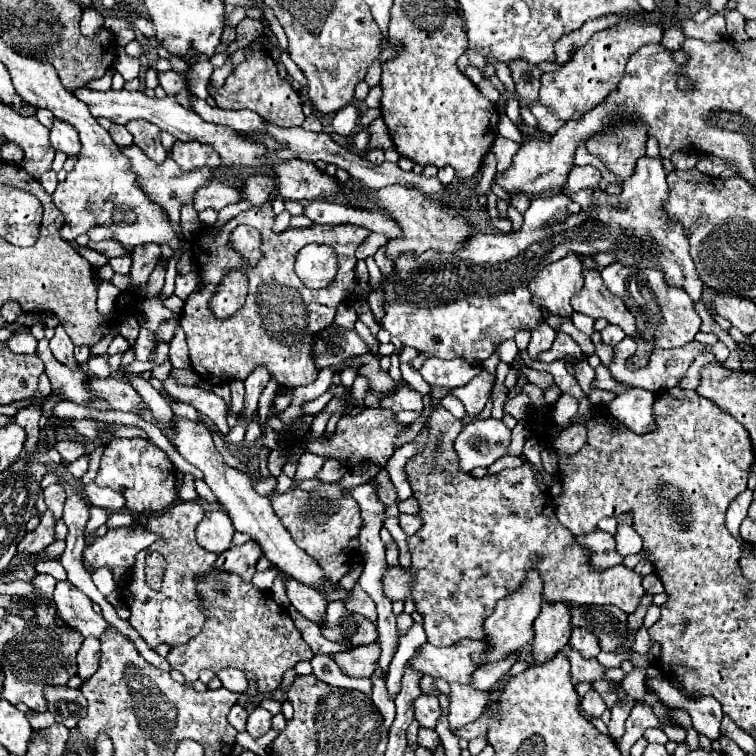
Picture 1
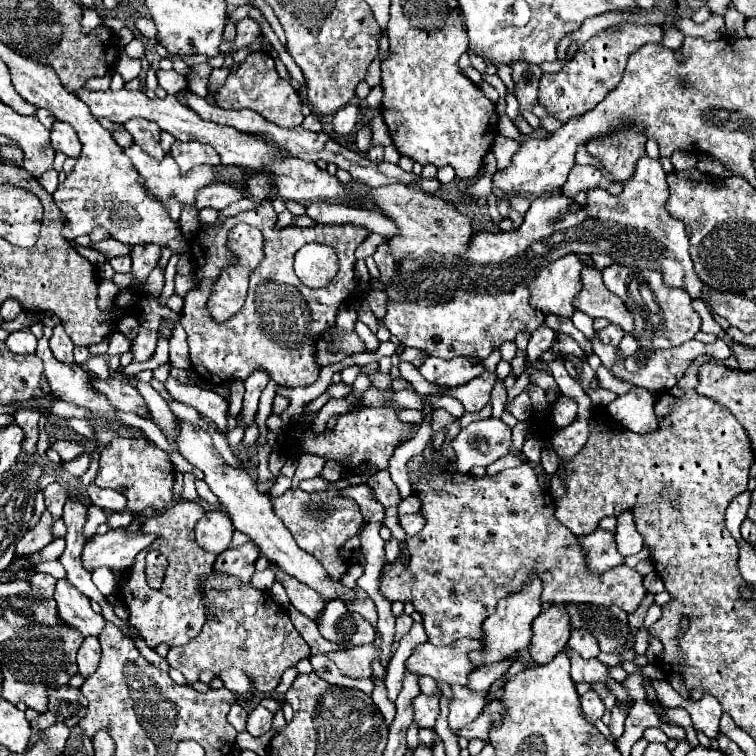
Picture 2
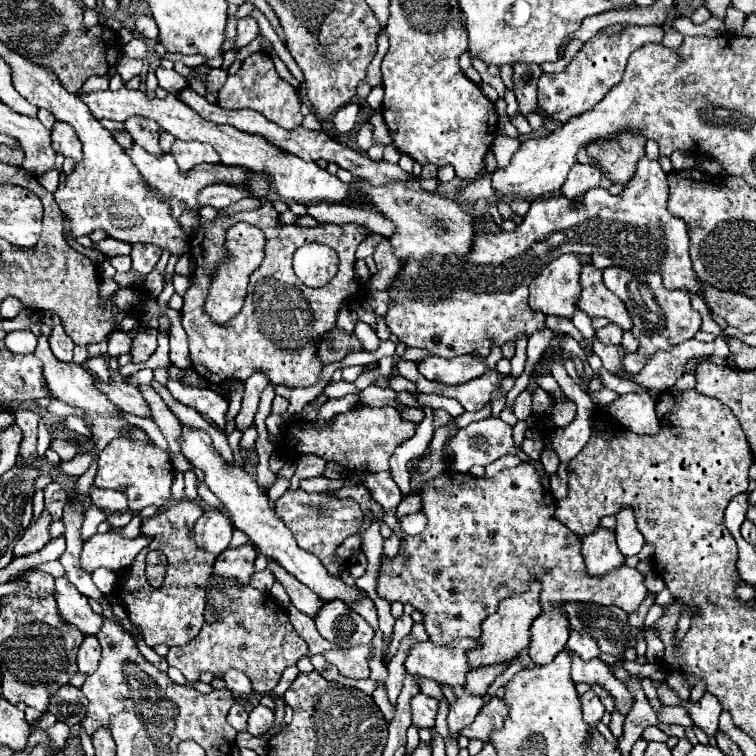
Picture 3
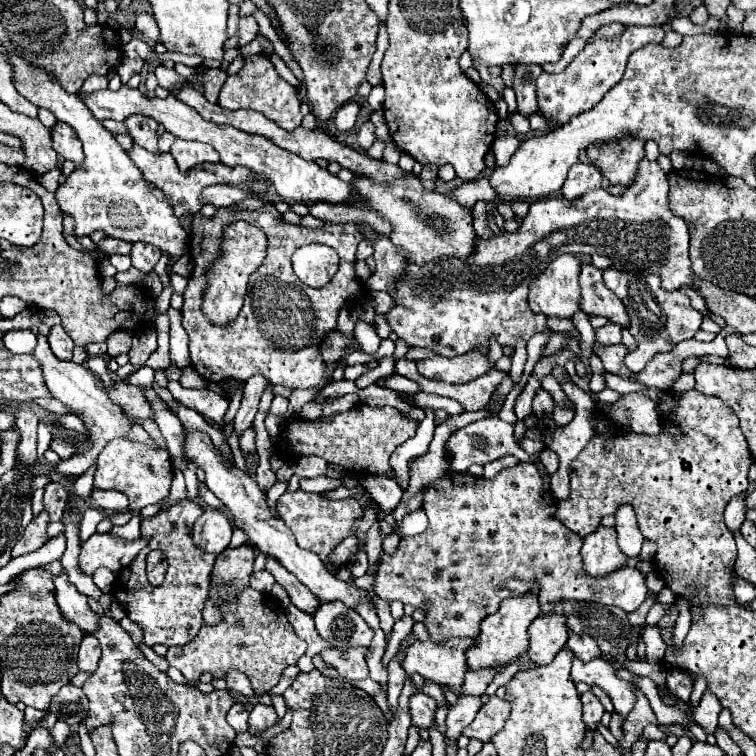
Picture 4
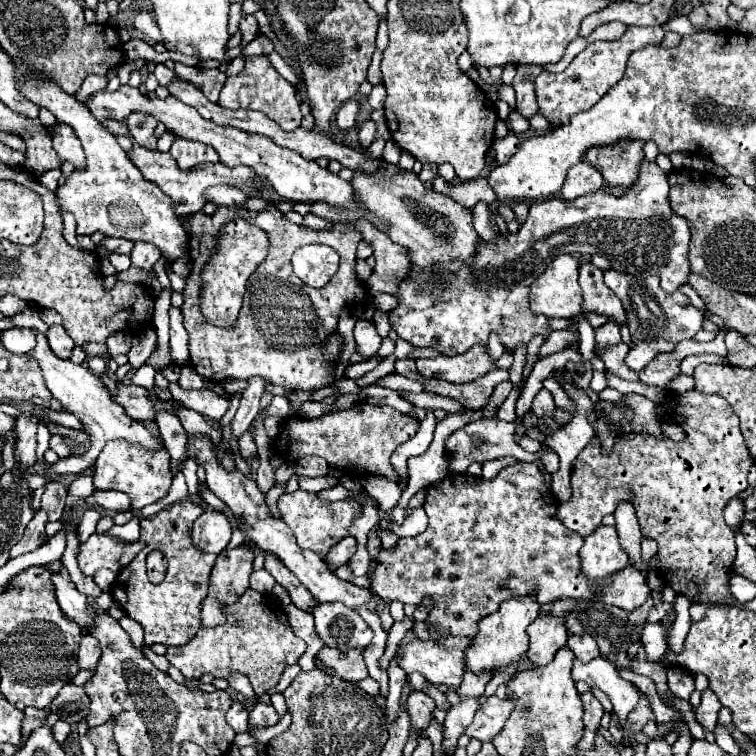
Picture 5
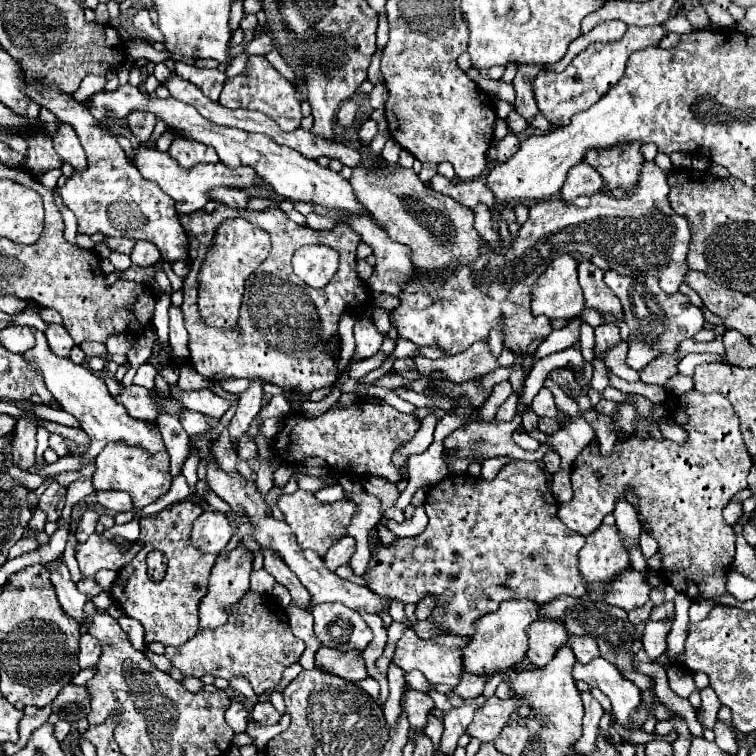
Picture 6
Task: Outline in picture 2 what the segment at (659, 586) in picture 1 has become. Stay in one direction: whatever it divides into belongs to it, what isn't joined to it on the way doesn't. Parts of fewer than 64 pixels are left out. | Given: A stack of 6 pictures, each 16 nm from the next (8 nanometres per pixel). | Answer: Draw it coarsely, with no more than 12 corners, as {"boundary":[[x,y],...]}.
{"boundary":[[655,571],[646,575],[643,582],[647,592],[654,595],[665,589]]}

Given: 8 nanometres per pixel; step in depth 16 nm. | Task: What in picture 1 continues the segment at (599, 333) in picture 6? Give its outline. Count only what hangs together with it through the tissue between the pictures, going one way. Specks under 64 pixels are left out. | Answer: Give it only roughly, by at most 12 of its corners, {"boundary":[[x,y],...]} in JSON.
{"boundary":[[608,324],[600,336],[604,344],[616,346],[626,334]]}

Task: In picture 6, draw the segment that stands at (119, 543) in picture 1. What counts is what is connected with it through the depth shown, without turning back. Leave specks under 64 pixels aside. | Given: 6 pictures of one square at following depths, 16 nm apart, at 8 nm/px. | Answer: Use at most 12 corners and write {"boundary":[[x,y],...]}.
{"boundary":[[92,534],[76,546],[82,578],[102,568],[120,570],[140,544],[122,552],[112,538]]}

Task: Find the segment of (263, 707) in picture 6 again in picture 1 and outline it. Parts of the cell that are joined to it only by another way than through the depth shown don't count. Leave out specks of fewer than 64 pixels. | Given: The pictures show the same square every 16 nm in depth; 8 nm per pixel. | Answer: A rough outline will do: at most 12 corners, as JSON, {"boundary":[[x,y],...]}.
{"boundary":[[258,706],[248,716],[248,732],[254,738],[272,728],[272,714]]}

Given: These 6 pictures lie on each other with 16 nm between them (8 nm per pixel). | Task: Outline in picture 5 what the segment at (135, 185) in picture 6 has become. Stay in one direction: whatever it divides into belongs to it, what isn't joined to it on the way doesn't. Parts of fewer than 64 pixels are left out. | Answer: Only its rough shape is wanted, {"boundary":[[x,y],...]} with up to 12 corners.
{"boundary":[[20,88],[70,124],[86,168],[56,190],[76,232],[146,240],[168,262],[188,234],[172,200],[82,102]]}

